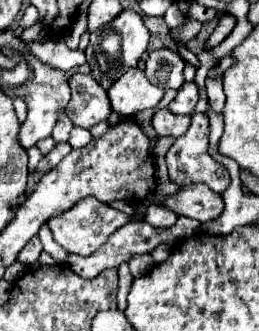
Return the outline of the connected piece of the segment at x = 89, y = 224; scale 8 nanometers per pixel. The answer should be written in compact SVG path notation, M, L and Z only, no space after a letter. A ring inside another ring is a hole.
M82 198L78 204L74 204L68 212L52 218L48 222L54 240L64 246L68 252L72 254L80 254L80 256L90 256L92 252L96 252L112 232L116 232L116 228L124 226L126 222L130 222L132 218L110 208L108 204L102 204L96 198Z

